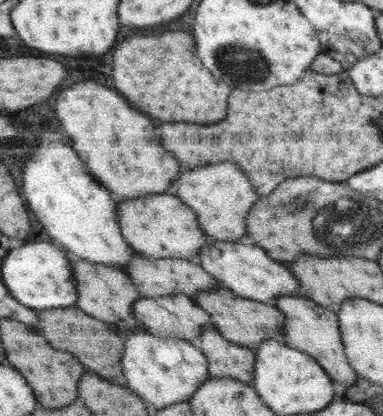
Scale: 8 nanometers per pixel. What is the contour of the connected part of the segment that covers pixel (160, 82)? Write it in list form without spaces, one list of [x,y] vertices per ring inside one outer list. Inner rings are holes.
[[[173,31],[161,35],[133,35],[125,39],[113,57],[115,89],[139,111],[173,123],[211,125],[225,117],[231,87],[213,79],[197,59],[195,41],[189,33]]]

